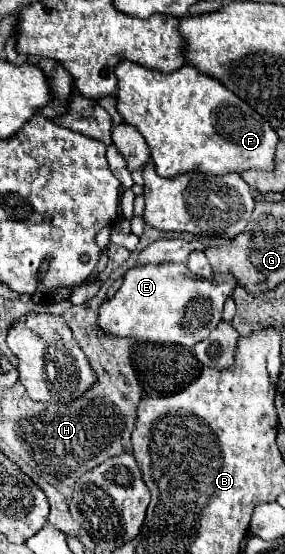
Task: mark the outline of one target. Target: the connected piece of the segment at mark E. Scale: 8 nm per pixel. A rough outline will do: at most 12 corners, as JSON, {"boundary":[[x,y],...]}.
{"boundary":[[137,265],[99,307],[103,331],[193,347],[233,275]]}

